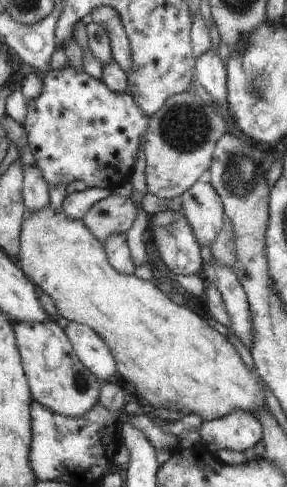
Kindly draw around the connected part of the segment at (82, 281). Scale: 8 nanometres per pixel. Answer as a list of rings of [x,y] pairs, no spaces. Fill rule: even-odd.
[[[46,204],[42,209],[30,212],[26,209],[26,216],[22,218],[19,231],[19,255],[18,267],[23,274],[35,285],[36,289],[46,293],[52,303],[56,307],[56,311],[68,322],[78,322],[95,331],[100,339],[106,344],[109,354],[115,363],[115,368],[120,379],[120,383],[132,383],[134,389],[141,396],[142,404],[145,408],[166,408],[171,412],[180,412],[182,415],[194,414],[198,415],[203,422],[207,422],[219,417],[224,417],[227,413],[234,410],[242,410],[251,413],[255,417],[258,410],[267,410],[264,404],[262,391],[257,383],[259,381],[257,375],[253,375],[242,364],[240,357],[236,354],[234,348],[228,343],[226,337],[216,332],[214,328],[209,327],[209,323],[200,315],[192,312],[184,306],[174,304],[168,294],[158,290],[158,285],[153,281],[142,280],[134,276],[134,274],[118,273],[106,259],[104,248],[86,227],[83,226],[82,220],[73,220],[66,217],[61,208],[52,209],[50,204]]]

